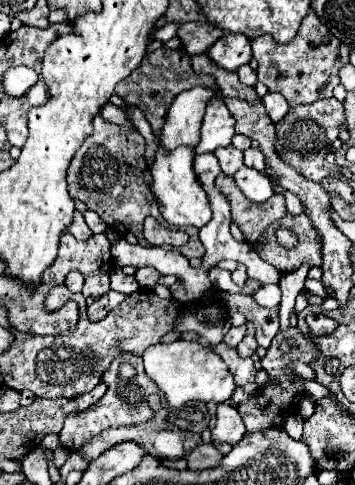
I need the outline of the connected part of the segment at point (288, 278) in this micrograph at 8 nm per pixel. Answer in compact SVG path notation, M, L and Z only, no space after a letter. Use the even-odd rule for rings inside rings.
M302 264L298 270L284 274L278 282L280 290L282 290L282 302L280 302L280 332L284 332L286 328L290 328L290 312L294 308L294 300L296 296L304 290L304 280L310 272L310 264Z

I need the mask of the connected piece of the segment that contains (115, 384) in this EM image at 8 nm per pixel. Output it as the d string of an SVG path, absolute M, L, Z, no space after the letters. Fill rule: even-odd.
M126 354L124 360L130 362L136 368L136 376L132 376L132 378L120 378L120 374L118 374L118 368L120 366L110 366L104 372L104 376L102 376L102 382L108 386L106 394L92 408L84 410L84 412L74 412L74 414L66 416L64 428L60 430L60 442L62 442L64 448L68 448L68 450L74 452L74 450L78 450L82 446L82 442L90 440L92 436L96 436L98 432L102 432L106 428L144 424L146 420L152 420L154 418L154 410L148 406L148 396L152 392L156 392L156 384L144 374L142 360L138 356Z

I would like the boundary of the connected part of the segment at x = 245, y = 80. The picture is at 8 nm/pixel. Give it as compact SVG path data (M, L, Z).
M246 64L246 66L242 66L242 68L238 68L236 70L238 72L238 76L240 76L240 82L242 84L246 84L246 86L254 86L258 80L256 80L256 72Z

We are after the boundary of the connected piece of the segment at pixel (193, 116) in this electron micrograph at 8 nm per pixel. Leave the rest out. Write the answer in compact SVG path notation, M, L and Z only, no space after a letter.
M194 86L174 98L160 134L160 142L168 150L174 150L182 144L190 146L198 144L198 130L200 130L198 126L202 124L206 102L212 96L220 98L222 92L206 86Z

